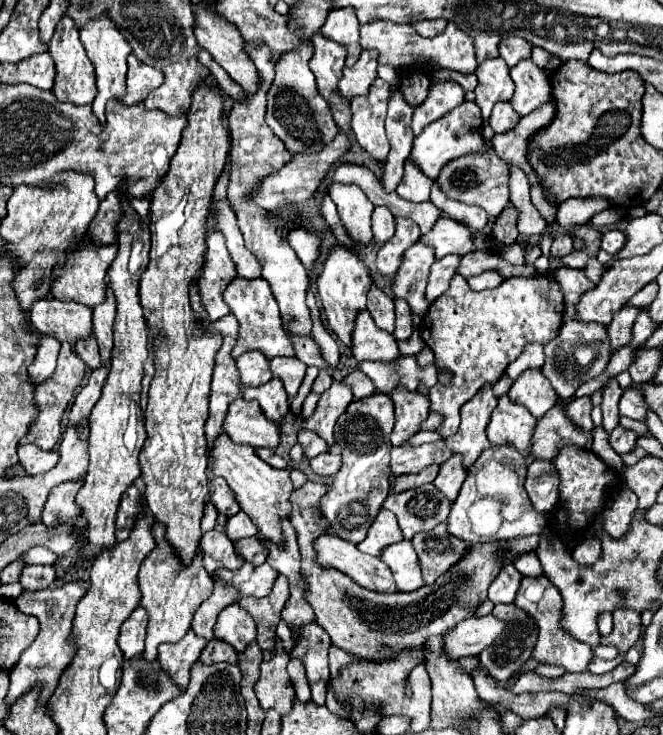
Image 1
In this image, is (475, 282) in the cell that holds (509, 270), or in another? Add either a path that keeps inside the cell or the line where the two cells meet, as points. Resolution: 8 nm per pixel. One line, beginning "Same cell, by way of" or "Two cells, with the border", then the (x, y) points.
Two cells, with the border (467, 279), (471, 276), (483, 274), (486, 271), (498, 271), (506, 279)

